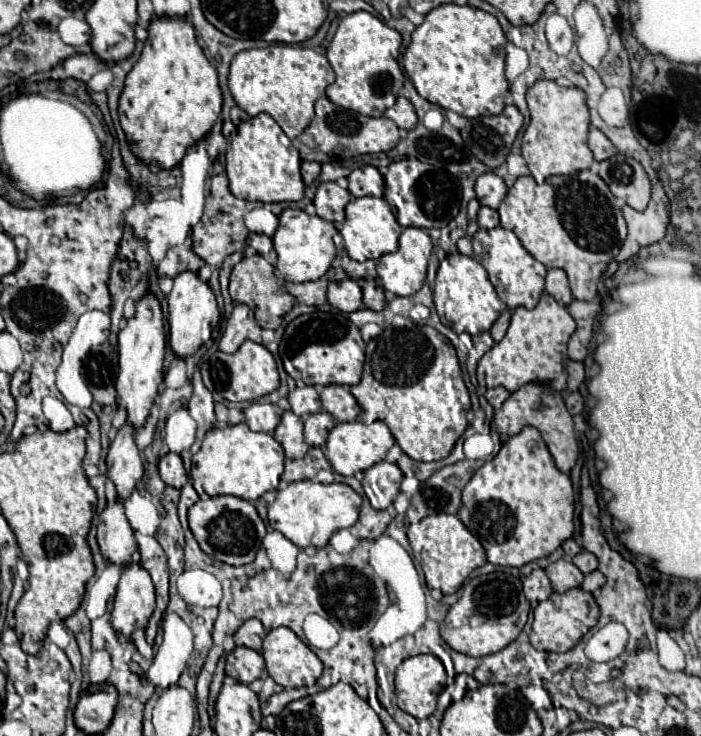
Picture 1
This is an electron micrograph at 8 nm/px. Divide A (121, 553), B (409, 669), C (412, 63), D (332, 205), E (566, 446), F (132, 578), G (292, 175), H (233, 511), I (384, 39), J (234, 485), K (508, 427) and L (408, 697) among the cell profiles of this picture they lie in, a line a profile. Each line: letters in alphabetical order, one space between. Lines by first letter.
A
B L
C
D
E K
F
G
H
I
J

